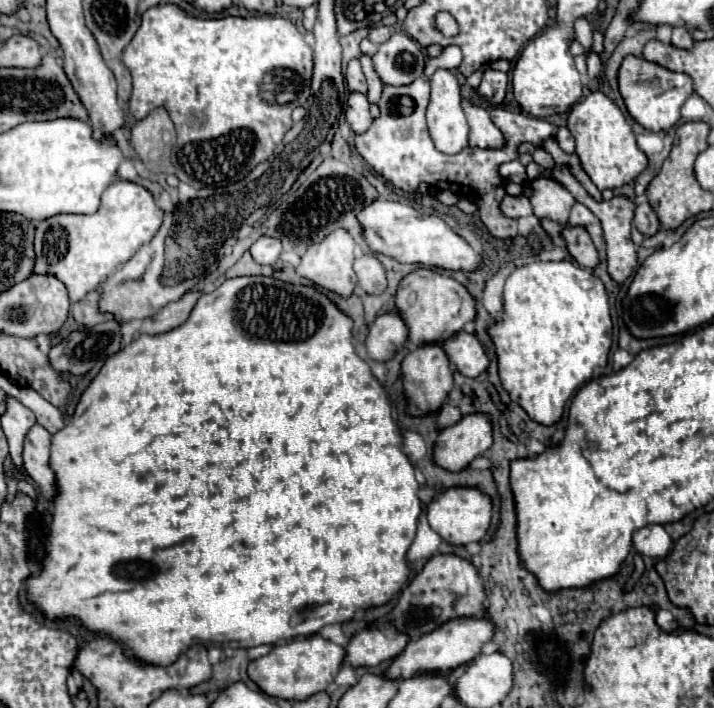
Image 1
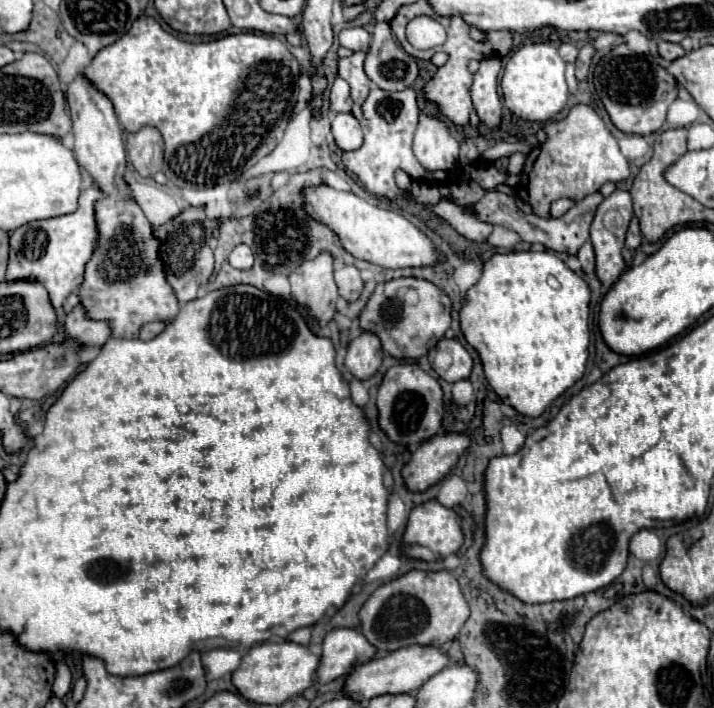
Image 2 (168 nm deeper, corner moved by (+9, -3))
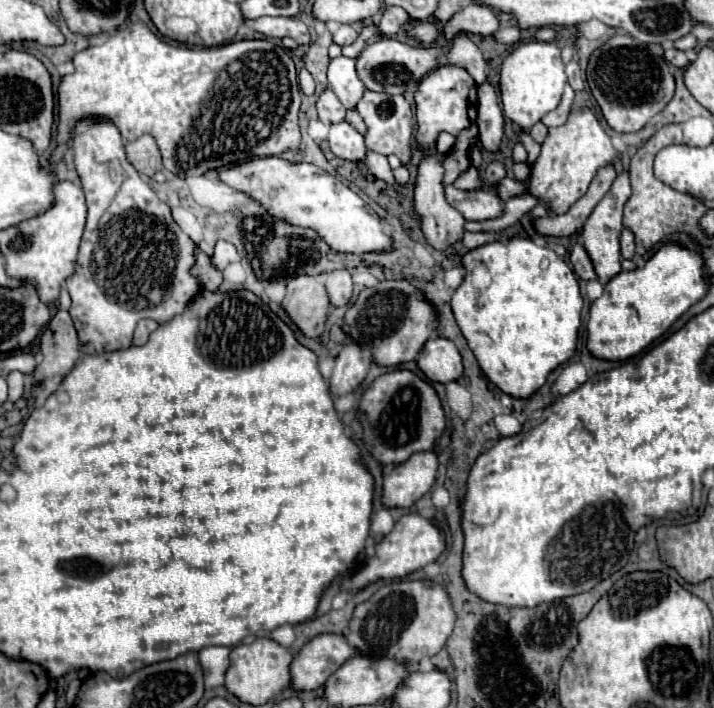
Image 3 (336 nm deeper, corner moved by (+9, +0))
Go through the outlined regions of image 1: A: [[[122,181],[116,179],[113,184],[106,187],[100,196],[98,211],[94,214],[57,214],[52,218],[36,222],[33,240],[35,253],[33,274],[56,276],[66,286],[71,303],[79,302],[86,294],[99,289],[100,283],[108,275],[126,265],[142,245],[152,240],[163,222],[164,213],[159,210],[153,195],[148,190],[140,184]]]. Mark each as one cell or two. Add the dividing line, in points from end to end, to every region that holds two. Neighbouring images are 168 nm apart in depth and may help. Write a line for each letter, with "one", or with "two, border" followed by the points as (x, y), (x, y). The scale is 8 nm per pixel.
A: one

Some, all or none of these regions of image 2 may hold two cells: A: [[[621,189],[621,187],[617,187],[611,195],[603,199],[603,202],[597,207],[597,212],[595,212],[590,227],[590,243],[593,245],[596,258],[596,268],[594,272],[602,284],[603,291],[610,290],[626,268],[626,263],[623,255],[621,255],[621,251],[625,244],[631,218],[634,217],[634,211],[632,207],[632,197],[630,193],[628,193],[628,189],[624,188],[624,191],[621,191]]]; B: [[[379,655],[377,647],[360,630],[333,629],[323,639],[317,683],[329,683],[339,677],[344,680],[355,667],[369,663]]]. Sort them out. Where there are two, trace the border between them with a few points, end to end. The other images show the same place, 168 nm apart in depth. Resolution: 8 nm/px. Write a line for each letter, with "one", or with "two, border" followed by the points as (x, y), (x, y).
A: one
B: one

